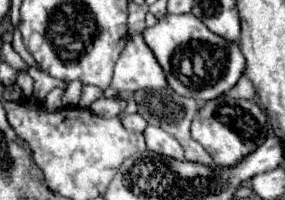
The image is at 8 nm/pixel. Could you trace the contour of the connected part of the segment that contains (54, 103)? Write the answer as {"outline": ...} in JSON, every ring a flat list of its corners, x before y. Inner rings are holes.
{"outline":[[54,88,54,90,50,90,50,94,48,94,48,96,42,100,42,108,46,108,48,112,60,110,60,108,62,108,60,96,62,96,62,90,60,90,60,88]]}

